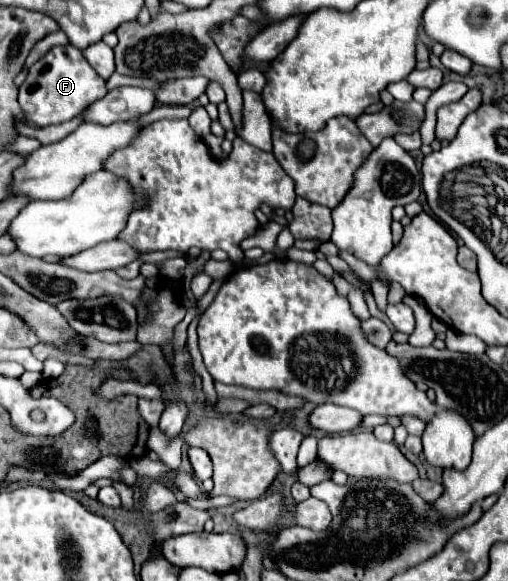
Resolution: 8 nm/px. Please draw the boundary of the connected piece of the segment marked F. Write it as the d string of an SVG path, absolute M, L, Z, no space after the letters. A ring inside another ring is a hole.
M66 44L50 48L36 64L30 66L28 76L18 92L18 104L24 112L24 120L42 128L72 120L88 104L104 98L106 92L106 82L96 74L88 60L84 60L84 54L76 46Z

